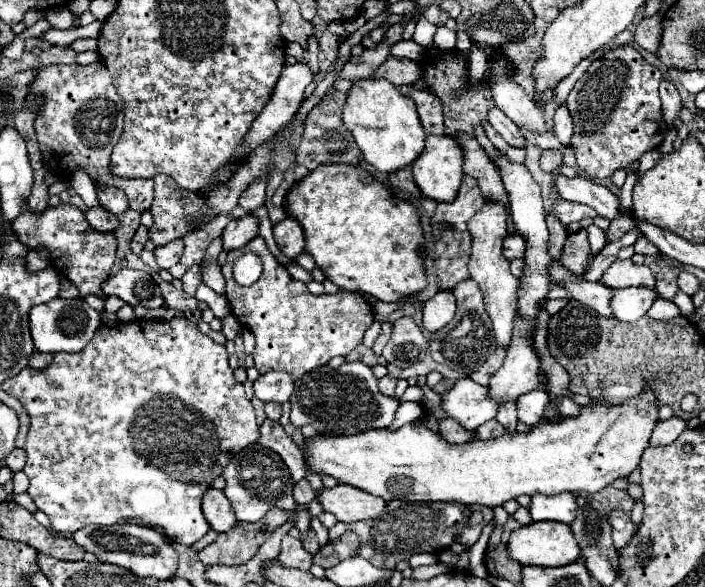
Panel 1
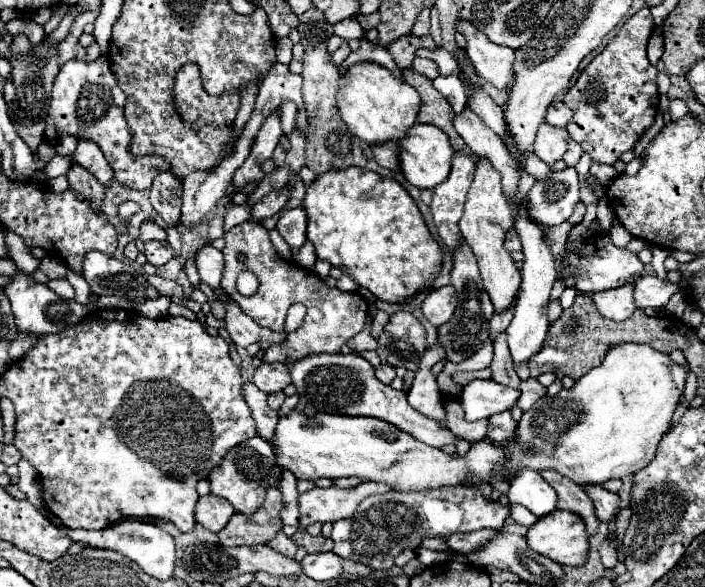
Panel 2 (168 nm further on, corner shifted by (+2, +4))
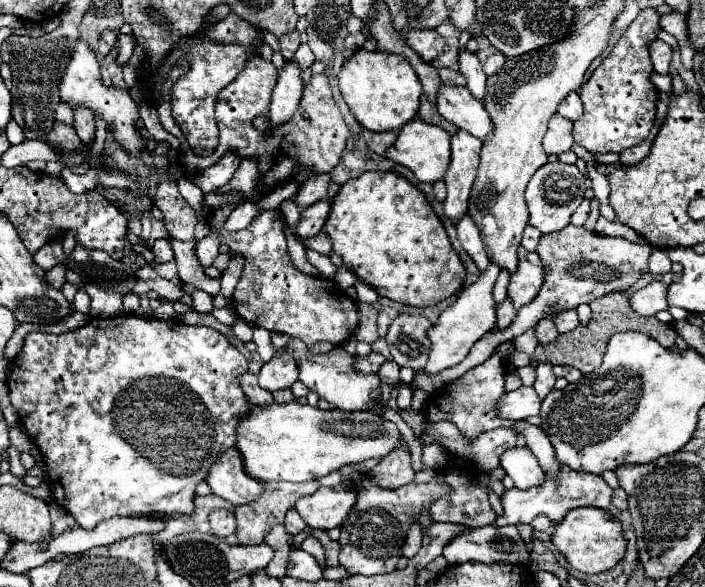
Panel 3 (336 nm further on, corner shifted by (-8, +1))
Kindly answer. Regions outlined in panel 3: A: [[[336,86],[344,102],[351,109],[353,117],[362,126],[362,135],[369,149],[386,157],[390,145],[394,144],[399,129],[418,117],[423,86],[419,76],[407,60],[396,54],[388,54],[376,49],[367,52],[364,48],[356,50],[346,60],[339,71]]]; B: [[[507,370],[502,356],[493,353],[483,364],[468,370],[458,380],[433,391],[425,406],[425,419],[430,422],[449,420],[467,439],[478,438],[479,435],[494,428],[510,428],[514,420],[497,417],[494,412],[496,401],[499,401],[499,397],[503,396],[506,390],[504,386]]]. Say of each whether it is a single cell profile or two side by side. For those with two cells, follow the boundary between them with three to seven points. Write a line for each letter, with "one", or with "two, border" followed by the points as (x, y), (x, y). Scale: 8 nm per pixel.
A: two, border (362, 129), (365, 128), (376, 133), (379, 131), (397, 131)
B: one

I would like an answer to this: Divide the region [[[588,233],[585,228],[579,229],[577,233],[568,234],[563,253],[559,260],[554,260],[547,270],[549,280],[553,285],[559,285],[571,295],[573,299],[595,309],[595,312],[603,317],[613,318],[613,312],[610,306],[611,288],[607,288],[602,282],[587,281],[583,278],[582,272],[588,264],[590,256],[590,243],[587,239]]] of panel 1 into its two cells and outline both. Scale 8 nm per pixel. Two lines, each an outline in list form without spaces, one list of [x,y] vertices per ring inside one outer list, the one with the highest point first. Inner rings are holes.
[[[585,228],[568,234],[560,261],[572,274],[582,275],[590,256],[590,243]]]
[[[558,260],[551,263],[547,274],[553,285],[565,289],[573,299],[595,309],[603,317],[613,318],[610,306],[611,288],[607,288],[602,282],[587,281],[582,275],[572,274]]]

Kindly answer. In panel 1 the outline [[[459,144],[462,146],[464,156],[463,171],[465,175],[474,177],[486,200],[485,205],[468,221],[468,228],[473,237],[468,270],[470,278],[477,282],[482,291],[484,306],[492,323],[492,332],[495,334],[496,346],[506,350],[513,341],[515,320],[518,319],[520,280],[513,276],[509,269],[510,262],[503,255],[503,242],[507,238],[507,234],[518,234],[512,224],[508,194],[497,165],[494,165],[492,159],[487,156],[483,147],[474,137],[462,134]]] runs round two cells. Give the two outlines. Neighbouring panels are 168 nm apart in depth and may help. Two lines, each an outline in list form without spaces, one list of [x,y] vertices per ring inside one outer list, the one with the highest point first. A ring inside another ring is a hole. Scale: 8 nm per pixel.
[[[462,134],[459,144],[462,146],[464,156],[463,171],[465,175],[474,177],[486,202],[504,205],[508,216],[508,234],[518,235],[514,224],[512,224],[508,194],[497,165],[494,165],[492,159],[487,156],[483,147],[474,137]]]
[[[486,202],[468,221],[473,237],[472,253],[468,261],[470,278],[477,282],[483,294],[483,302],[492,323],[492,332],[498,348],[506,350],[513,341],[515,320],[518,319],[518,294],[520,280],[510,271],[510,262],[503,255],[503,242],[508,234],[508,216],[504,205]]]

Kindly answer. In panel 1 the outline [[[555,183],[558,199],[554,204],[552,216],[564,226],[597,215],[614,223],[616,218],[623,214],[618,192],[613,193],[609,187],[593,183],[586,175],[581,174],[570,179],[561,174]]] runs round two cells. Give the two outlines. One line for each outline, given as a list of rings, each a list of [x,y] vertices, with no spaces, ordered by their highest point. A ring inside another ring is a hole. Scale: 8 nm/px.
[[[561,174],[555,183],[554,189],[558,198],[592,207],[599,217],[604,217],[612,223],[623,214],[618,192],[613,193],[609,187],[593,183],[586,175],[581,174],[570,179]]]
[[[558,198],[554,204],[552,216],[555,216],[564,226],[582,221],[586,217],[594,218],[596,211],[582,203],[566,201]]]

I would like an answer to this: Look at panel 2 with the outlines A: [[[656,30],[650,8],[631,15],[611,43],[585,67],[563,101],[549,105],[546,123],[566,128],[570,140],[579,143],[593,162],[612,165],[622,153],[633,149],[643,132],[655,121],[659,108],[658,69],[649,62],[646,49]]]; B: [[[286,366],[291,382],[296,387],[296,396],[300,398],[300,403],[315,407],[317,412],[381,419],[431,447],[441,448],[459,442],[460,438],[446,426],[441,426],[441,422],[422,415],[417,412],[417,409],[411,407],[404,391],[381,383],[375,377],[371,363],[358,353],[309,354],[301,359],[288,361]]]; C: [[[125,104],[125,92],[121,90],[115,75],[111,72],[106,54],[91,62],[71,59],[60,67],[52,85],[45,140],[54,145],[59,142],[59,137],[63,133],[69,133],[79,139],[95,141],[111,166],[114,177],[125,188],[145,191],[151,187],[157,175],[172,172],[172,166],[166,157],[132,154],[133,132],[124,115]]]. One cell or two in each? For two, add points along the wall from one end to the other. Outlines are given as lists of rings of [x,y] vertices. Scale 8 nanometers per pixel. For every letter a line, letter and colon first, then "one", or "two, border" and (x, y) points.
A: two, border (563, 101), (572, 112), (565, 125), (566, 127)
B: one
C: one

